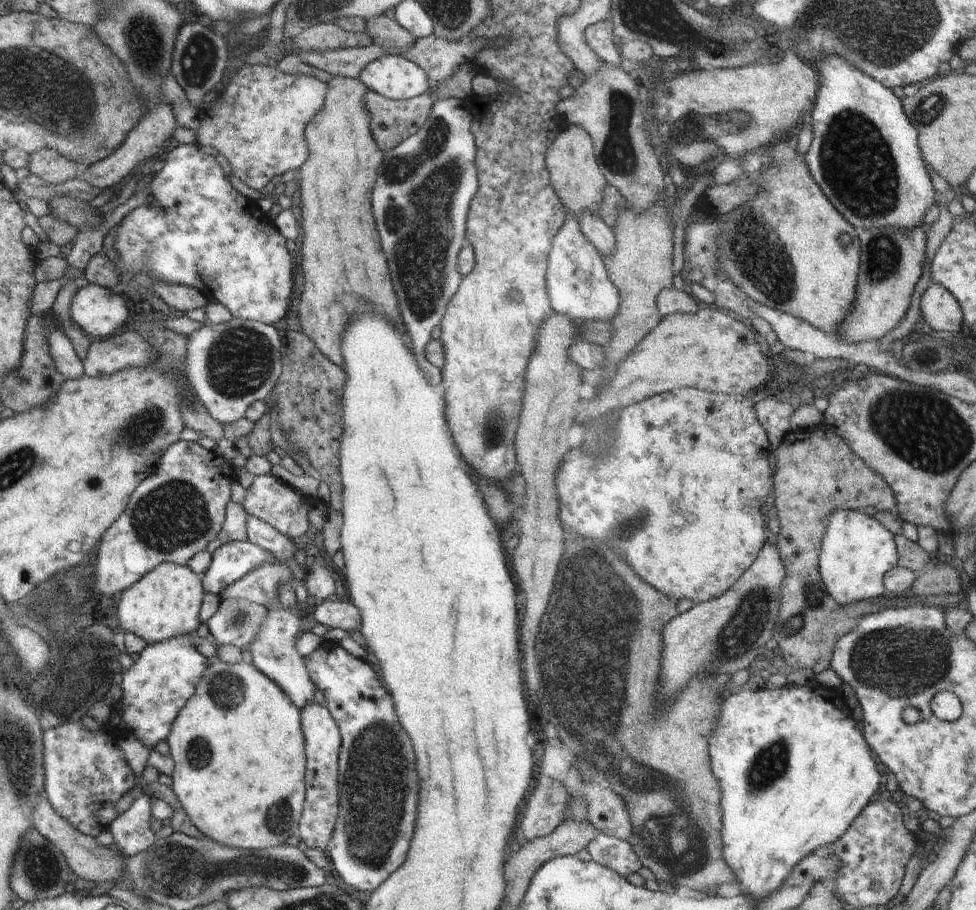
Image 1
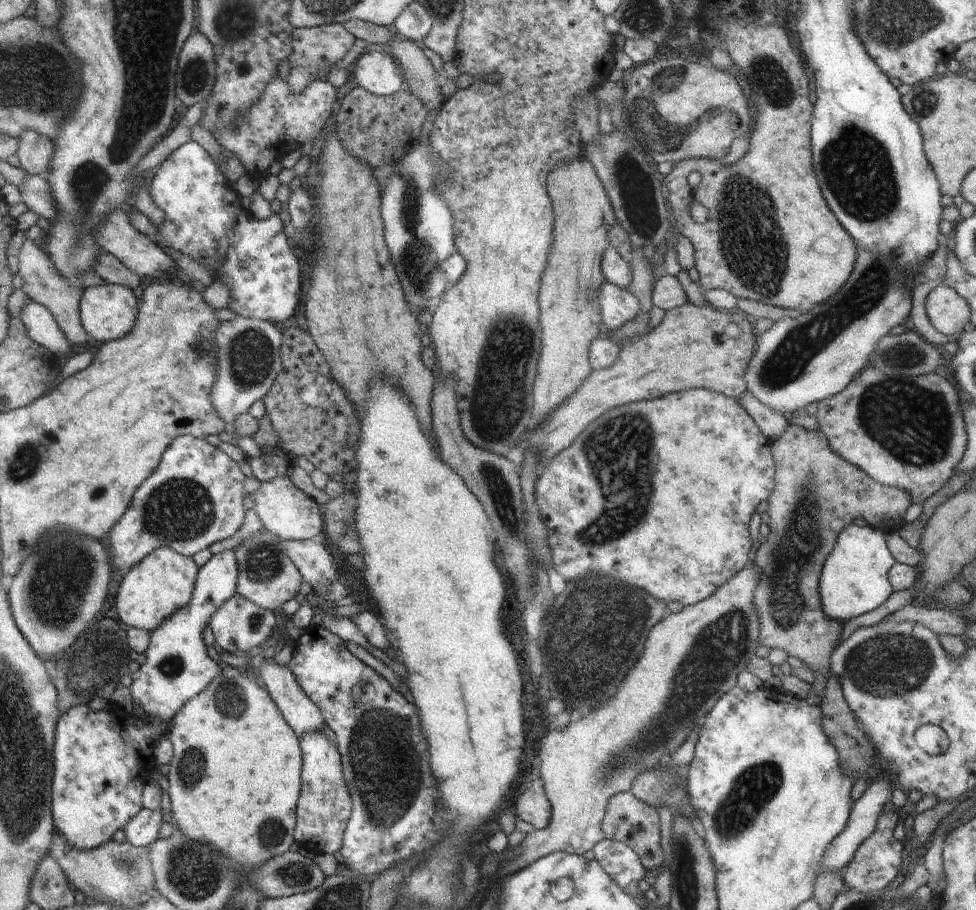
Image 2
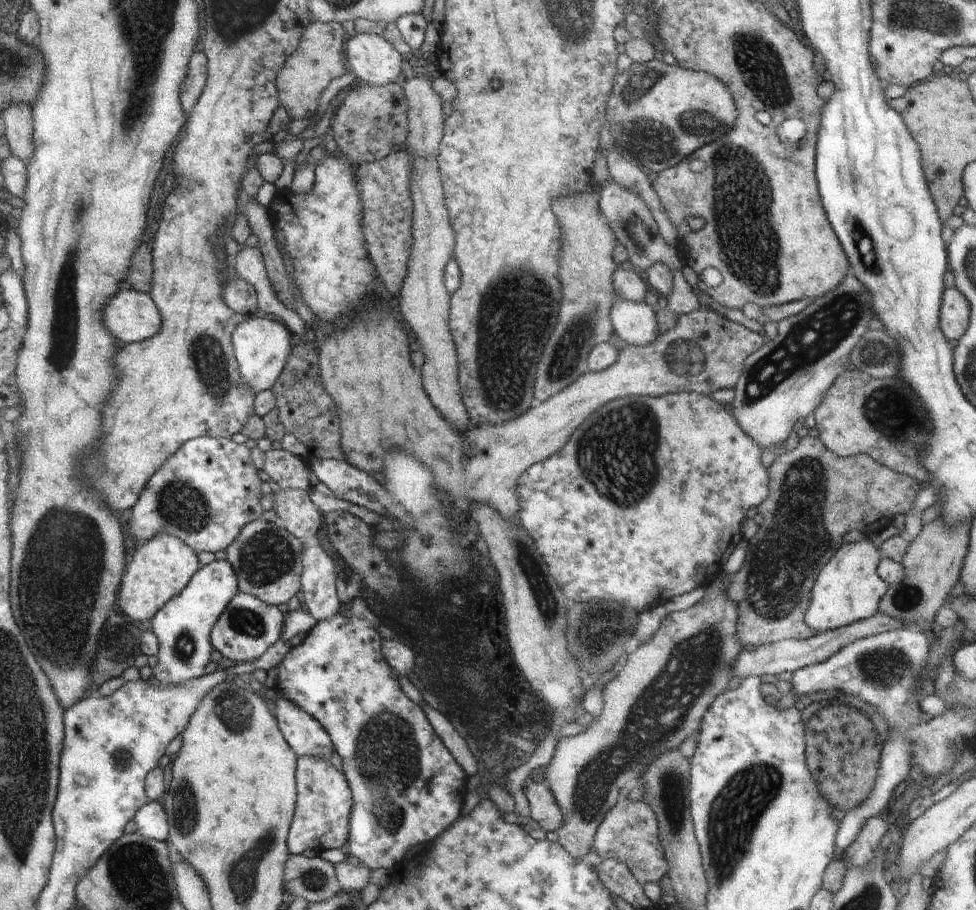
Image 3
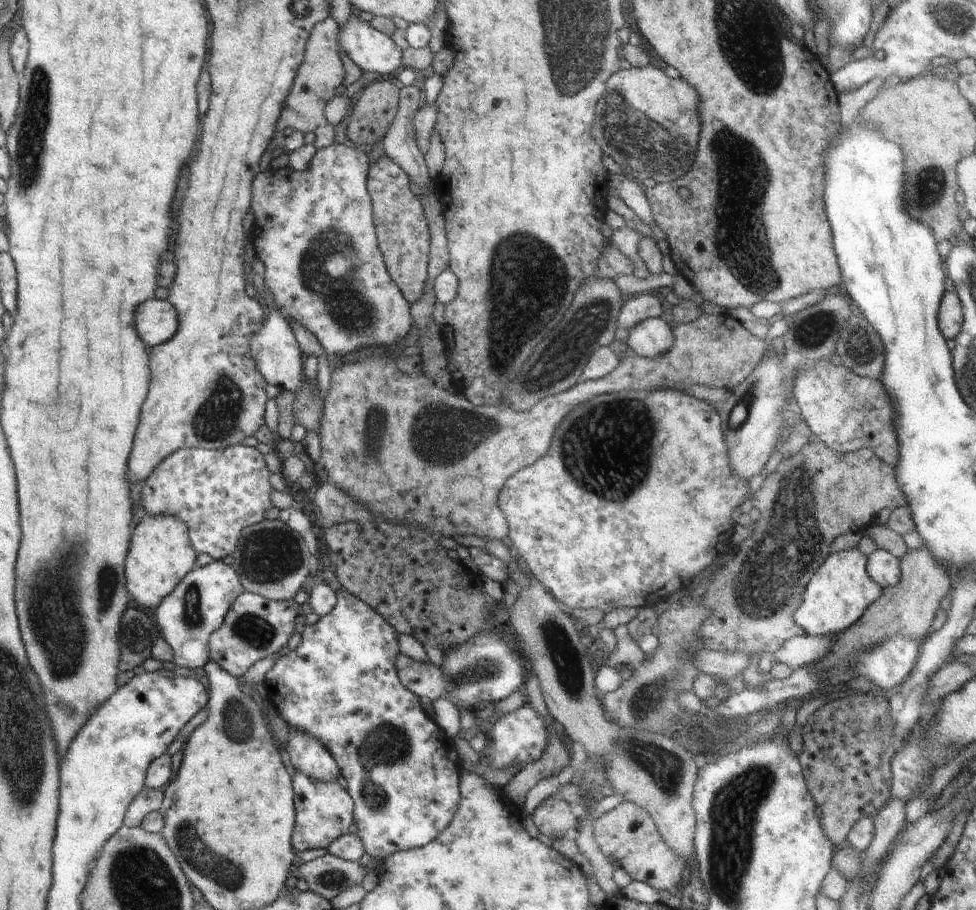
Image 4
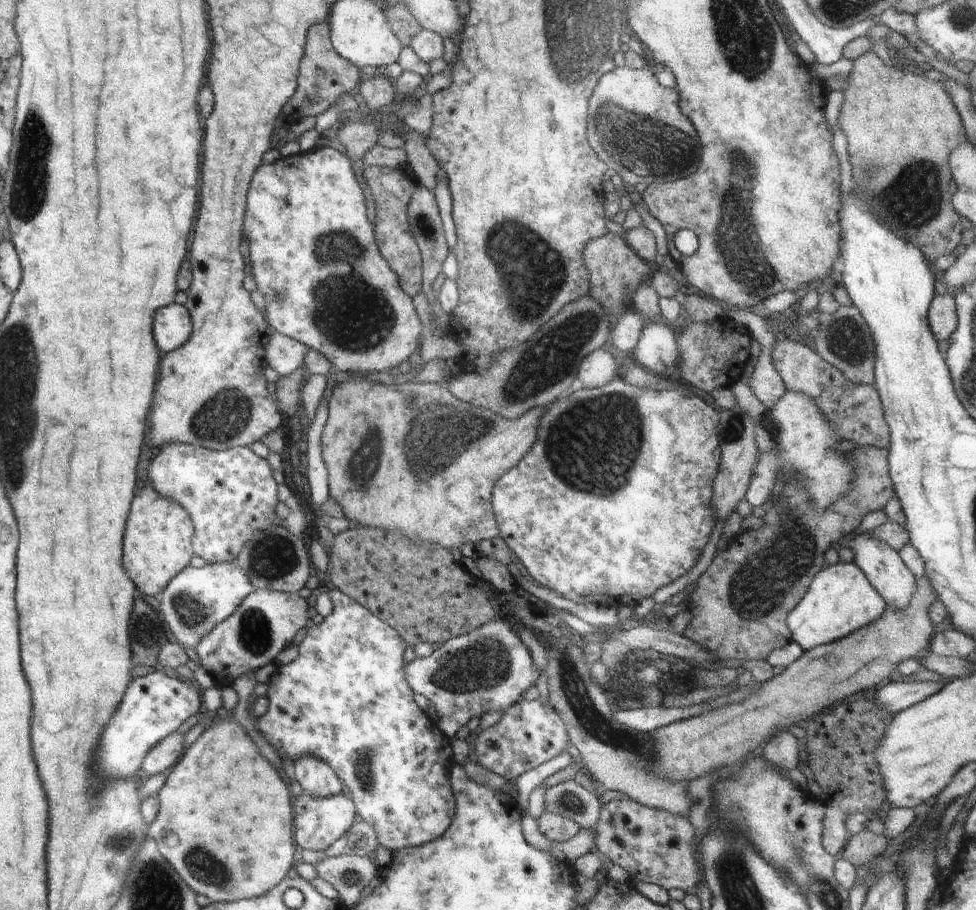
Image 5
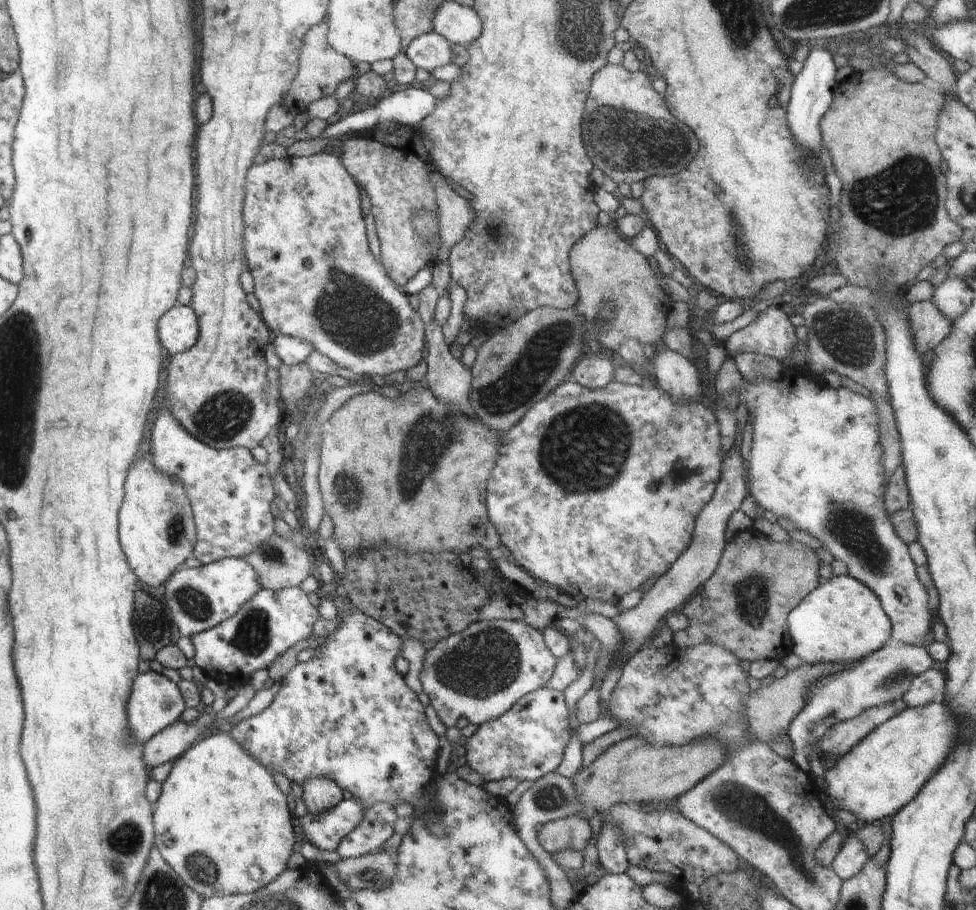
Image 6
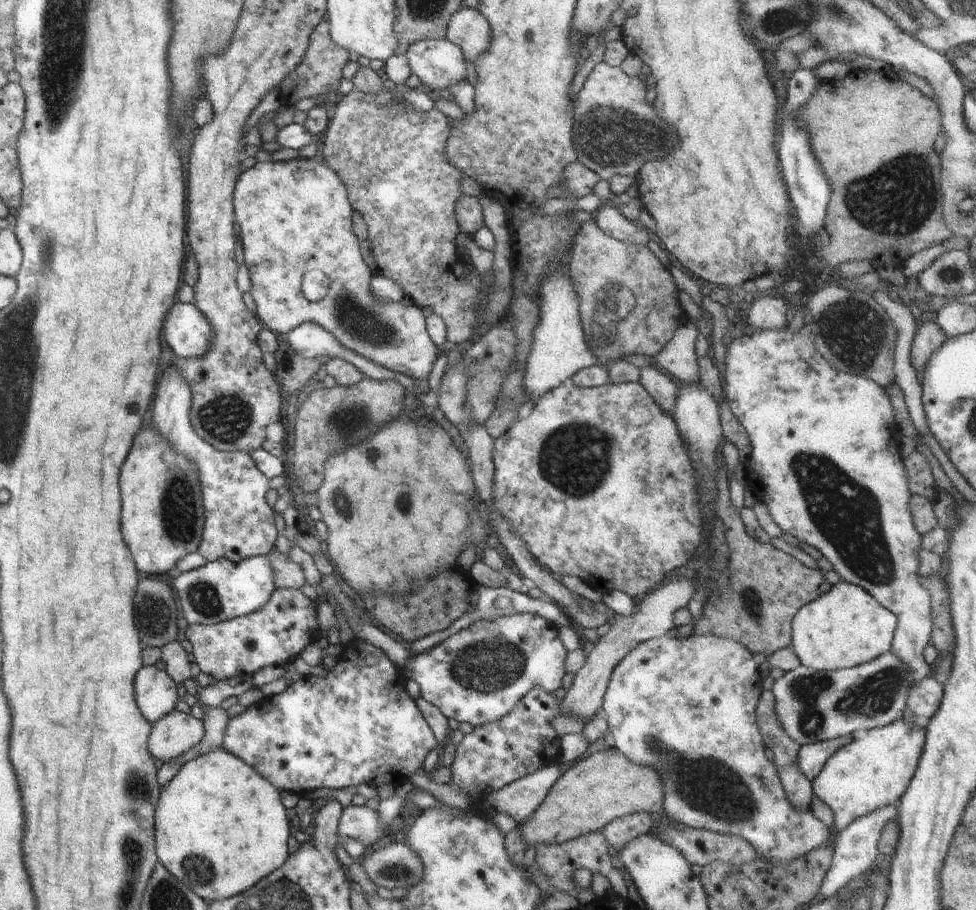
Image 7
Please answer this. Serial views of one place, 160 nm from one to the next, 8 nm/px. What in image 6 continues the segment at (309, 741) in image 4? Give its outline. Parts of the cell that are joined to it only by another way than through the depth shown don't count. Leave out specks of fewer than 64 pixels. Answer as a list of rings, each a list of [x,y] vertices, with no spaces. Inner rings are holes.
[[[317,776],[315,779],[306,781],[301,787],[307,812],[314,817],[327,813],[344,800],[343,790],[333,780],[327,778]]]

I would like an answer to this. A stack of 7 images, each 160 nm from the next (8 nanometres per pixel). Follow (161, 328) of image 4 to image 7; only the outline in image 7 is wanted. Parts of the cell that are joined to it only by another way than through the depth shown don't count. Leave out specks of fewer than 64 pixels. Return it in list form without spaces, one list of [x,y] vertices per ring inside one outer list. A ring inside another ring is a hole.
[[[178,302],[166,319],[166,340],[179,360],[201,357],[211,350],[211,320],[194,303]]]

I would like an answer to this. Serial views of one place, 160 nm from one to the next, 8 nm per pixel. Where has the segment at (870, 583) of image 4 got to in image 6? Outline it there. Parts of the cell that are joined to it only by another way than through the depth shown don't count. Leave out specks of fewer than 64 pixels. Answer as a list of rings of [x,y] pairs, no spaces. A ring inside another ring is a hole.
[[[834,575],[826,582],[820,581],[820,585],[790,611],[787,625],[792,639],[791,650],[809,665],[854,663],[882,648],[891,638],[891,620],[884,612],[878,597],[865,584],[850,575]]]

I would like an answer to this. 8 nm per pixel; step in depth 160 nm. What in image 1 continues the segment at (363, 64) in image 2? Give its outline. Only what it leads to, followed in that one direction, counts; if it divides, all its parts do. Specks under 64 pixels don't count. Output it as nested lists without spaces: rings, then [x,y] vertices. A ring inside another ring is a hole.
[[[386,53],[371,60],[359,74],[370,91],[389,99],[409,99],[432,92],[428,75],[411,60]]]

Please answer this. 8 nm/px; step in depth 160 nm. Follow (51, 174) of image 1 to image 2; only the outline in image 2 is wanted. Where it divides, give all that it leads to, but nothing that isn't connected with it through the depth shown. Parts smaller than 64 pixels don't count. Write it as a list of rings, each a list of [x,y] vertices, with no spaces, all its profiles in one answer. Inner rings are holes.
[[[26,130],[18,140],[16,154],[21,168],[30,176],[47,175],[50,172],[50,160],[54,156],[54,144],[50,138],[34,130]]]

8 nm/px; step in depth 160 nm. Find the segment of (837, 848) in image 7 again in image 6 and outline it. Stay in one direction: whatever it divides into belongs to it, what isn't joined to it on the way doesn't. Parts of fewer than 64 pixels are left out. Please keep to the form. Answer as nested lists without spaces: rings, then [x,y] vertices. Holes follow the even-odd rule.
[[[850,835],[841,846],[831,867],[834,872],[842,879],[846,880],[856,876],[870,858],[864,843],[858,835]]]

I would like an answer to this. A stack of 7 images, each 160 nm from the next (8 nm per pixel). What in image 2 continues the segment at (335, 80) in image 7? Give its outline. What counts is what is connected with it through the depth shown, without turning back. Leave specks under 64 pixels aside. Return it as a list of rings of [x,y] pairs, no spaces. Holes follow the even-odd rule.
[[[342,23],[296,28],[292,32],[290,67],[310,66],[314,70],[342,60],[355,44],[355,37]]]

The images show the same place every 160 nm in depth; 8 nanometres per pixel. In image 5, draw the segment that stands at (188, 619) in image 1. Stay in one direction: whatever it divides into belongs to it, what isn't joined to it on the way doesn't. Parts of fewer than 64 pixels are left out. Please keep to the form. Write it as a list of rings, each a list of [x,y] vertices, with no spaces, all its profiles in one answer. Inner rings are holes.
[[[151,484],[138,490],[134,508],[130,508],[130,524],[126,524],[126,568],[130,568],[130,576],[134,576],[134,584],[138,584],[142,593],[159,597],[173,579],[185,571],[192,558],[192,534],[196,534],[193,520],[178,501],[158,493]]]

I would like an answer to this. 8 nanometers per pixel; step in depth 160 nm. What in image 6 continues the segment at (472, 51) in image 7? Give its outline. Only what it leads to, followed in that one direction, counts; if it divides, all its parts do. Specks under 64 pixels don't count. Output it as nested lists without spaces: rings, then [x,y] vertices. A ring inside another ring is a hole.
[[[446,1],[435,14],[433,30],[452,44],[468,46],[480,36],[482,22],[471,7],[456,1]]]

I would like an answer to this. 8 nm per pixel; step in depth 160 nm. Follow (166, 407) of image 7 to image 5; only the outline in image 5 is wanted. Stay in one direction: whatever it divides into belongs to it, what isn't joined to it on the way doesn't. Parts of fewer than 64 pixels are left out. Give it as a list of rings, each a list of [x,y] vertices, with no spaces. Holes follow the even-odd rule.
[[[171,441],[157,449],[148,466],[148,474],[150,484],[158,493],[172,497],[189,512],[196,532],[192,543],[194,557],[200,557],[208,563],[233,563],[254,532],[267,530],[268,526],[274,524],[274,508],[278,504],[276,482],[266,459],[257,456],[250,447],[212,451],[184,441]]]

